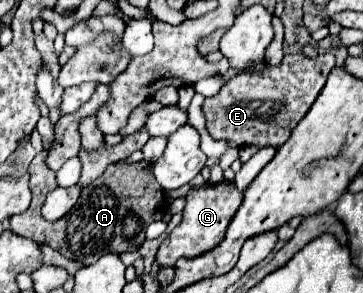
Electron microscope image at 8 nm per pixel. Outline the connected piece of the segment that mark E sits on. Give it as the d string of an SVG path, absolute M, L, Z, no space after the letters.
M298 52L284 56L278 66L270 66L264 72L238 74L228 80L216 96L204 100L202 112L206 116L206 130L214 140L228 140L230 146L236 148L246 144L280 148L324 88L334 62L336 58L330 52L322 52L316 60Z

